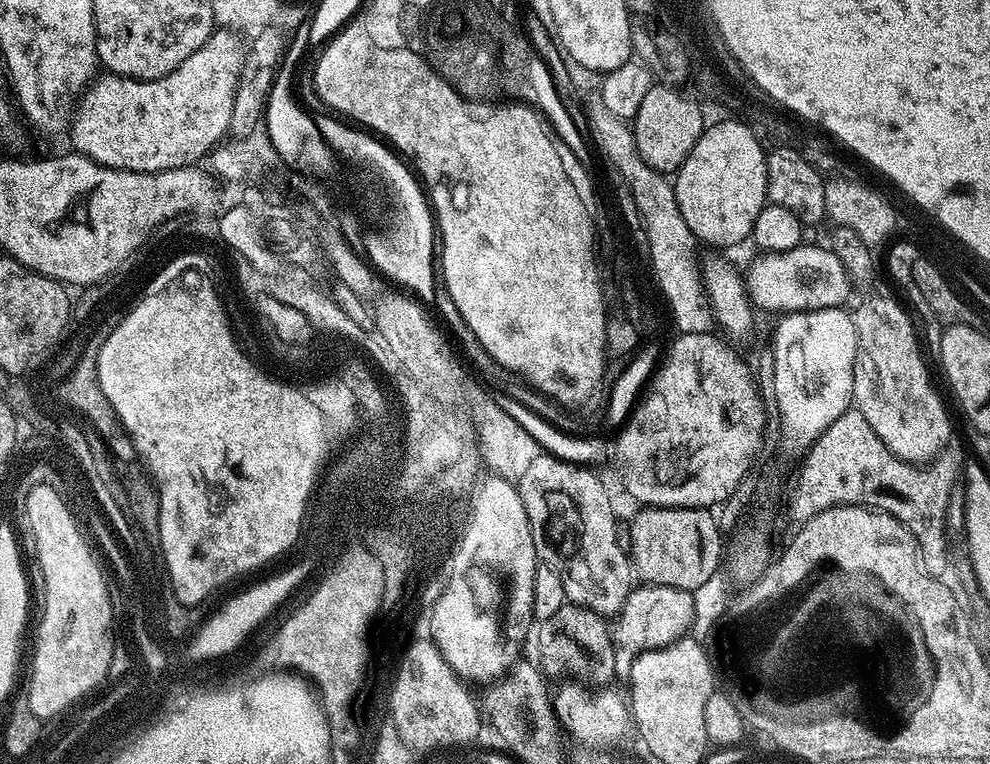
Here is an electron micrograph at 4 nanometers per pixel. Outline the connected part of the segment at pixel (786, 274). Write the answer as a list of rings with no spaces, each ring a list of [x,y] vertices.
[[[801,243],[794,250],[757,255],[752,269],[746,272],[748,296],[757,309],[765,308],[775,314],[787,314],[847,305],[854,284],[842,262],[838,262],[831,247],[815,248],[808,243]]]

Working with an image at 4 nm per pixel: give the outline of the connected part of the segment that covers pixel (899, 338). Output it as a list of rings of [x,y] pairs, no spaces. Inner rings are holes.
[[[868,296],[857,308],[853,307],[851,313],[856,331],[852,391],[855,411],[860,412],[866,422],[870,422],[870,430],[874,430],[874,434],[878,434],[878,438],[882,438],[884,445],[900,460],[920,466],[939,457],[940,447],[952,436],[952,420],[928,377],[928,368],[924,365],[923,354],[920,353],[922,340],[918,335],[918,328],[912,325],[907,310],[892,296]]]

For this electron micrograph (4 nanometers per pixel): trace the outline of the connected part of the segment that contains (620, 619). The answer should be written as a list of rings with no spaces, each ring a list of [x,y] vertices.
[[[647,582],[633,587],[623,606],[620,607],[614,620],[614,627],[611,629],[617,673],[627,674],[643,652],[658,650],[679,640],[692,627],[693,610],[692,593],[686,590]]]

